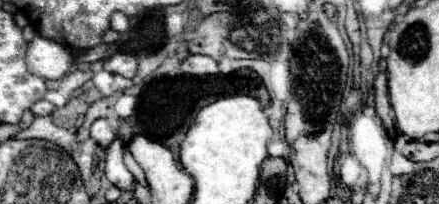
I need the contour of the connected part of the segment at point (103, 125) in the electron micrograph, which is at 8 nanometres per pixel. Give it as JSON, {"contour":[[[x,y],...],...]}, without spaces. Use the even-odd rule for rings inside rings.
{"contour":[[[97,119],[93,125],[91,125],[91,139],[103,147],[107,147],[113,139],[115,139],[115,131],[111,129],[109,121],[107,119]]]}

